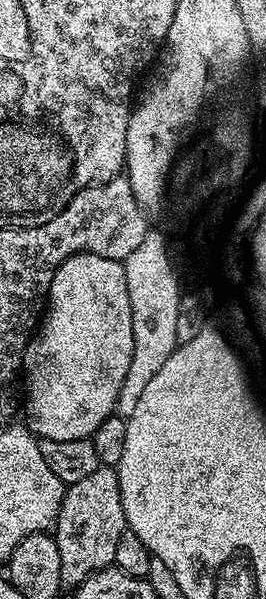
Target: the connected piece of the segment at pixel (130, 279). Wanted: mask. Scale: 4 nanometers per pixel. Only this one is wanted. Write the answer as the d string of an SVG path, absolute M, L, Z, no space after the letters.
M150 231L140 243L130 251L123 262L126 291L132 308L133 347L130 355L130 369L126 371L126 379L122 379L120 394L116 400L116 413L127 419L134 415L134 406L145 389L146 383L158 375L162 363L172 353L177 344L174 323L178 313L178 303L182 286L176 282L176 273L168 266L168 245L164 237L156 231Z

